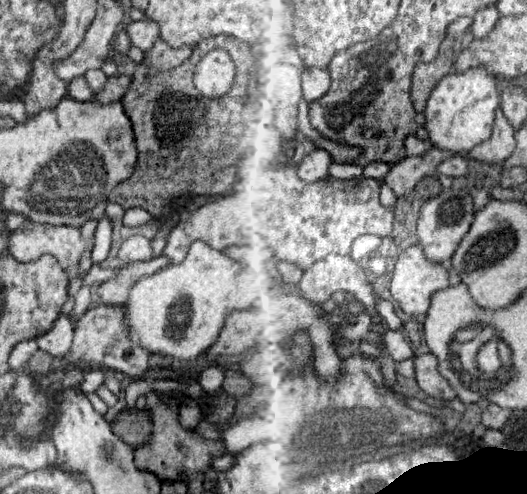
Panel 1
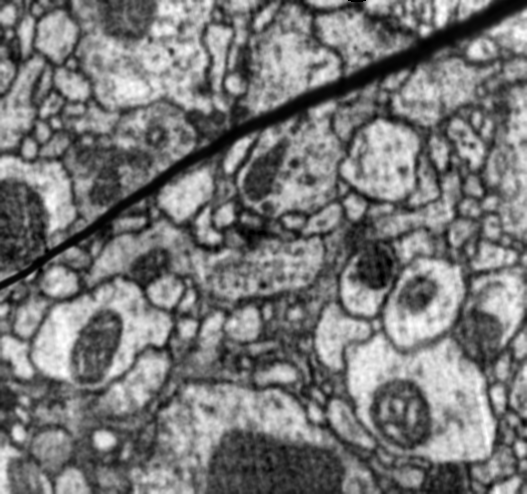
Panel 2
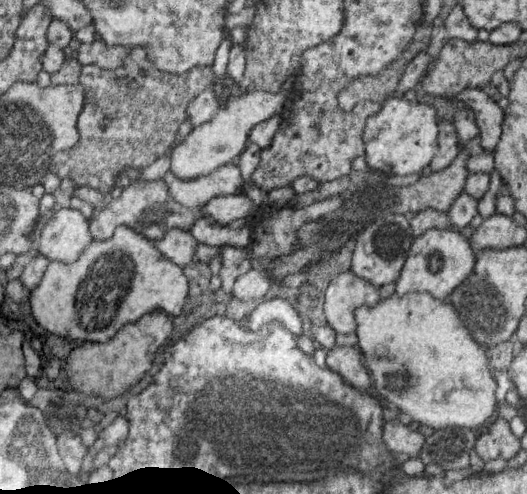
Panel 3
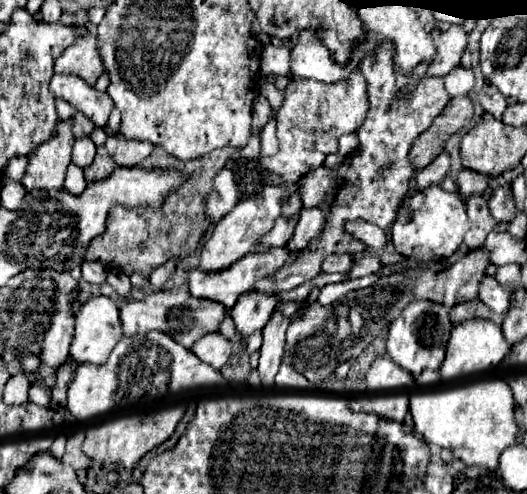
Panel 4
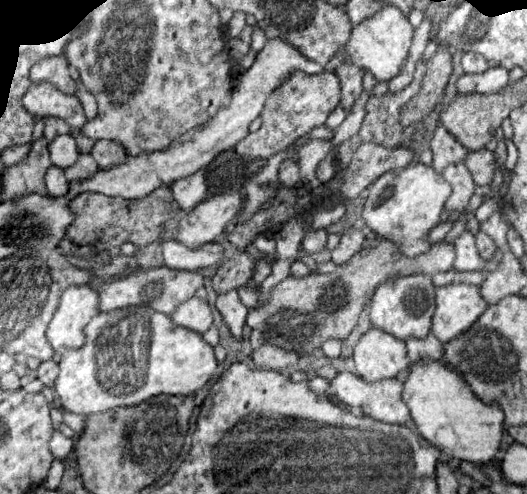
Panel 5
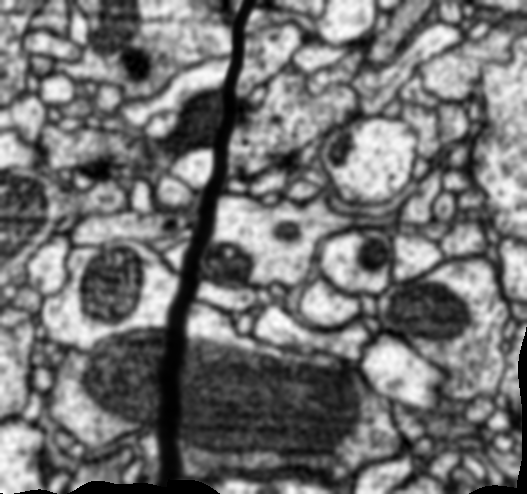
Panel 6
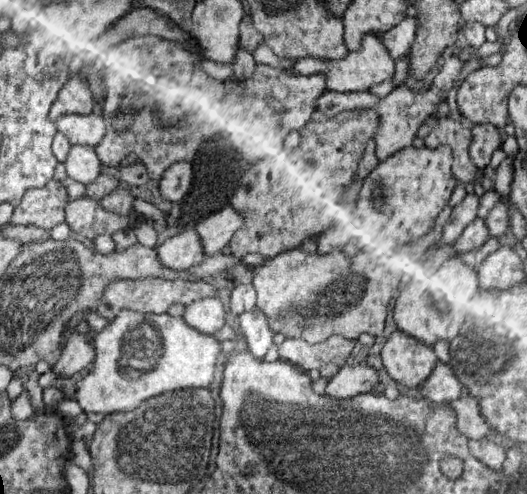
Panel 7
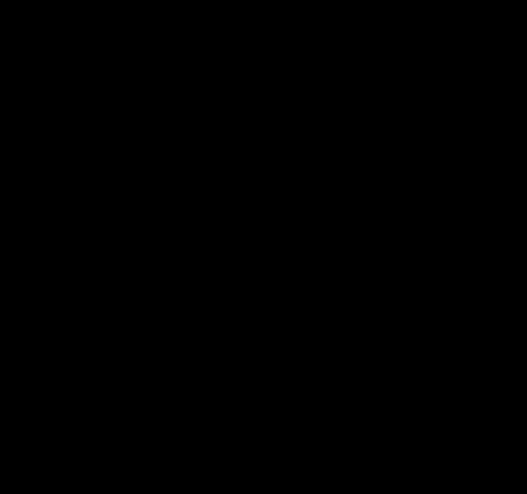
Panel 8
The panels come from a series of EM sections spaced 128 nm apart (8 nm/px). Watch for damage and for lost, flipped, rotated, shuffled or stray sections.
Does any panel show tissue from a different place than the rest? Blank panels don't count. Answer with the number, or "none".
none

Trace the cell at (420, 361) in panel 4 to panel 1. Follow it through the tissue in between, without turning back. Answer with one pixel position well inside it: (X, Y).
(444, 221)

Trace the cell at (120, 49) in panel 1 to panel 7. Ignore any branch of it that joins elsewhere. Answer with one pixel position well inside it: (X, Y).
(61, 147)

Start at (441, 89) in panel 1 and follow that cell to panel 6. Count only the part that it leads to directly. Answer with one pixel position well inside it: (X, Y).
(369, 160)

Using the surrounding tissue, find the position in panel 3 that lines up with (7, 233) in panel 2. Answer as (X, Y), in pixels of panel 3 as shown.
(15, 154)

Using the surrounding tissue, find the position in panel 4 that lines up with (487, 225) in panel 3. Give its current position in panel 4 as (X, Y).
(525, 308)

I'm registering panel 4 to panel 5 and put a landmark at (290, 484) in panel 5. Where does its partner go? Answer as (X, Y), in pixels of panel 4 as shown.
(288, 477)

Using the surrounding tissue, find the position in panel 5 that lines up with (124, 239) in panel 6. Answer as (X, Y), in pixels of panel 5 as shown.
(129, 306)

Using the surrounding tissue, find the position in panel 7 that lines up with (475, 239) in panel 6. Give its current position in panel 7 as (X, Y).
(518, 258)

